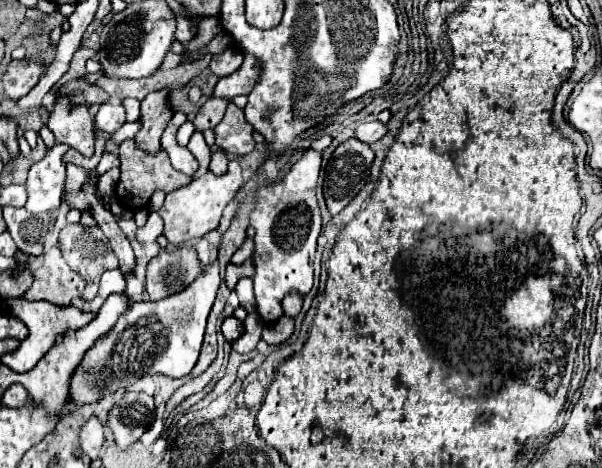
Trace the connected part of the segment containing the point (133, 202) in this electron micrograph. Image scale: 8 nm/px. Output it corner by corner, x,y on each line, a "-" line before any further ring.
132,139
124,141
120,145
120,157
122,157
122,165
120,165
120,181
116,185
116,197
118,197
120,205
126,207
126,209
136,211
136,209
148,207
148,199
156,189
162,189
164,193
170,193
170,191
174,191
174,189
178,189
178,187
182,187
190,181
188,175
176,171
170,165
170,159
168,159
166,151
158,151
156,155
146,155
144,151
134,147

